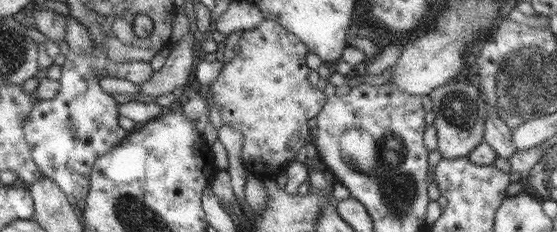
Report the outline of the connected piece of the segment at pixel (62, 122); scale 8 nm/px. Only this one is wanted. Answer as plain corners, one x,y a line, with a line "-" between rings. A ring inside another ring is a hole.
96,43
88,54
69,51
61,66
62,77
58,80
61,83
60,91
53,99
38,101
25,121
24,135
32,159
44,176
56,182
67,196
86,199
93,164
130,133
119,126
119,103
99,86
98,80
101,77
117,77
140,85
147,82
154,72
150,62
111,62
104,46
96,46
-
105,69
108,70
107,76
103,76
-
95,70
100,70
100,75

